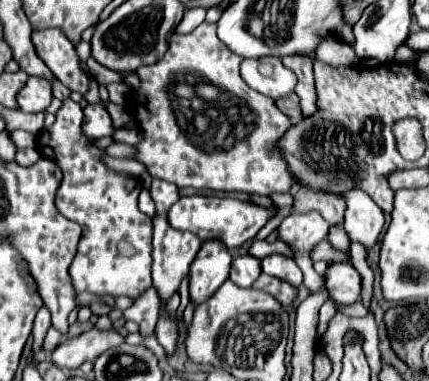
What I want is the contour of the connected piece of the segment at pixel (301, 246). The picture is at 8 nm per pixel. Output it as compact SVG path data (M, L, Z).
M305 212L305 214L289 214L279 224L279 240L291 246L295 252L295 262L303 270L303 284L311 292L323 292L323 278L313 270L313 264L309 260L311 248L327 236L329 224L317 216L317 212Z

